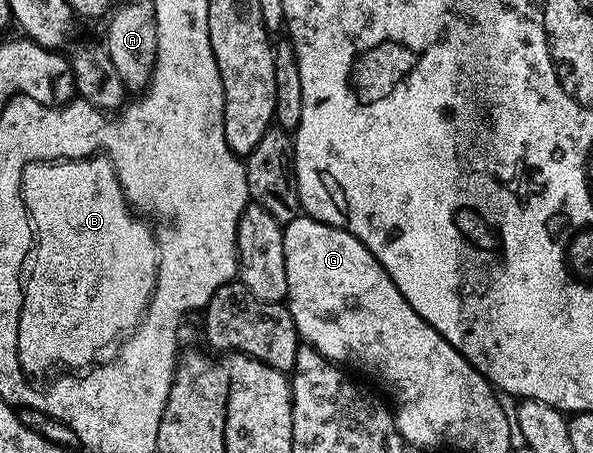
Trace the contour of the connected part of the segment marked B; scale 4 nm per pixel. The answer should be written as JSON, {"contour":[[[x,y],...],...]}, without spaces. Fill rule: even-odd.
{"contour":[[[106,157],[28,163],[24,166],[24,172],[20,178],[20,196],[24,199],[24,207],[28,210],[28,218],[34,228],[34,258],[31,260],[30,270],[27,272],[26,282],[23,284],[24,300],[20,306],[20,316],[18,317],[16,352],[18,353],[20,367],[24,370],[24,374],[29,377],[44,375],[47,371],[54,370],[55,367],[72,367],[68,369],[87,368],[93,362],[91,359],[103,347],[110,346],[112,342],[115,344],[121,336],[131,332],[132,328],[144,316],[144,311],[148,307],[150,297],[156,288],[156,269],[158,266],[157,236],[136,216],[139,214],[134,213],[133,208],[128,206],[122,185],[116,176],[114,165]]]}

